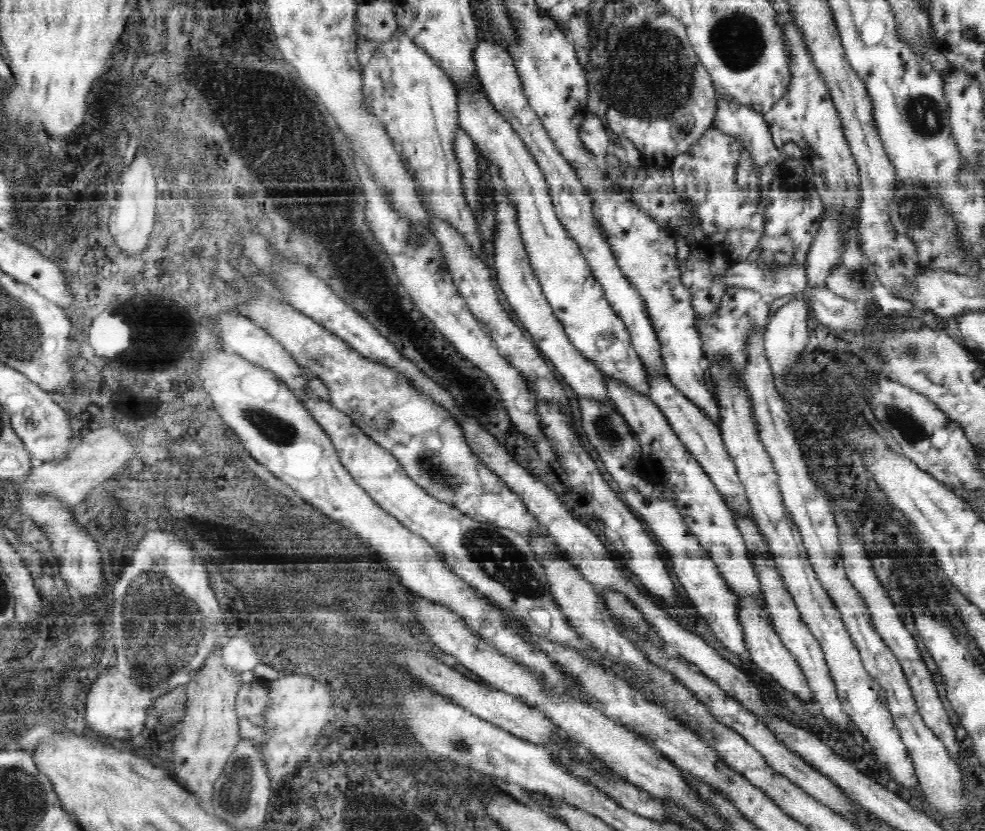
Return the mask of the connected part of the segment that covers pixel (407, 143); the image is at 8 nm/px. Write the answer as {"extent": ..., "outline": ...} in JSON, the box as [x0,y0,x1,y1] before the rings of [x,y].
{"extent":[363,32,482,257],"outline":[[[403,32],[378,45],[372,58],[363,65],[363,68],[365,101],[373,109],[373,114],[384,122],[393,143],[401,147],[402,156],[408,161],[409,170],[416,173],[422,185],[422,190],[419,190],[421,198],[428,199],[437,218],[452,224],[453,228],[458,229],[466,237],[466,241],[479,257],[482,254],[482,235],[476,220],[472,217],[472,212],[468,209],[468,201],[464,198],[460,165],[457,164],[453,149],[454,132],[459,128],[458,92],[454,89],[454,82],[444,75],[444,71],[431,56],[416,46]]]}

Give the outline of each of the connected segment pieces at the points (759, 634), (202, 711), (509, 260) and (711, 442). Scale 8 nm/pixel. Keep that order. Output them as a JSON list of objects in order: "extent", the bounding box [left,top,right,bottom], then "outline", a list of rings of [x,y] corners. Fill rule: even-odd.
[{"extent":[738,597,813,702],"outline":[[[738,597],[738,603],[740,623],[743,624],[744,632],[747,634],[746,643],[751,649],[752,660],[758,664],[758,668],[762,668],[766,674],[770,674],[780,686],[784,686],[790,695],[808,702],[810,698],[813,698],[812,689],[808,686],[798,661],[775,633],[774,624],[770,623],[770,616],[768,619],[764,619],[763,614],[757,610],[757,606],[752,601],[742,601]],[[770,624],[773,626],[770,627]]]},{"extent":[173,646,243,804],"outline":[[[222,646],[212,652],[202,668],[187,684],[185,712],[173,742],[176,774],[188,792],[212,804],[215,780],[240,740],[240,718],[236,715],[236,698],[243,685],[240,673],[226,669],[222,663]]]},{"extent":[488,160,617,410],"outline":[[[488,160],[492,190],[490,191],[491,204],[494,204],[494,216],[496,217],[496,232],[494,234],[494,268],[498,284],[511,304],[515,314],[522,322],[523,328],[534,338],[534,344],[545,357],[548,357],[556,367],[556,372],[564,377],[567,384],[573,388],[575,394],[587,398],[593,404],[601,404],[607,408],[617,410],[614,401],[611,400],[608,387],[604,382],[604,375],[593,365],[593,362],[581,356],[572,343],[565,336],[564,325],[554,316],[552,305],[548,304],[542,292],[540,281],[532,272],[529,258],[525,252],[524,244],[521,244],[520,232],[514,219],[514,209],[509,204],[508,192],[505,192],[504,181],[497,174],[496,166]]]},{"extent":[644,366,757,524],"outline":[[[644,366],[644,370],[646,370],[647,382],[650,383],[650,394],[648,396],[651,397],[657,408],[664,413],[665,420],[668,421],[673,432],[676,433],[688,452],[696,458],[696,461],[700,462],[701,468],[708,474],[709,480],[712,481],[724,502],[730,510],[736,512],[737,516],[747,518],[751,524],[757,524],[754,511],[751,509],[750,502],[747,501],[746,490],[744,490],[743,483],[740,482],[735,461],[728,454],[727,447],[724,446],[720,428],[717,428],[716,424],[713,424],[708,417],[704,416],[704,413],[700,412],[700,409],[696,408],[692,401],[681,396],[676,387],[672,385],[672,381],[668,380],[668,376],[655,376],[655,374],[649,373],[649,368],[646,366]]]}]

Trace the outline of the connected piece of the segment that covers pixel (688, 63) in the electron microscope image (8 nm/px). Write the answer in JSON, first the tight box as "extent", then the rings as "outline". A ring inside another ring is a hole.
{"extent":[600,12,718,168],"outline":[[[664,12],[663,14],[656,16],[650,21],[646,21],[637,28],[634,27],[629,30],[624,30],[620,34],[620,40],[618,42],[607,42],[616,44],[616,50],[610,52],[608,56],[608,62],[604,64],[604,68],[600,68],[602,76],[604,76],[604,88],[608,92],[608,112],[606,112],[606,118],[608,118],[608,126],[611,130],[618,136],[624,136],[628,138],[631,142],[634,142],[636,149],[640,151],[642,155],[642,167],[654,166],[656,168],[671,168],[673,159],[680,154],[684,154],[688,150],[691,150],[699,138],[702,138],[706,134],[708,129],[714,127],[716,112],[718,111],[718,97],[717,92],[713,89],[713,82],[709,77],[708,70],[705,69],[704,65],[701,65],[700,59],[696,56],[696,51],[692,48],[690,41],[687,37],[687,31],[685,30],[684,24],[678,18]],[[644,30],[650,30],[650,34],[646,36]]]}

